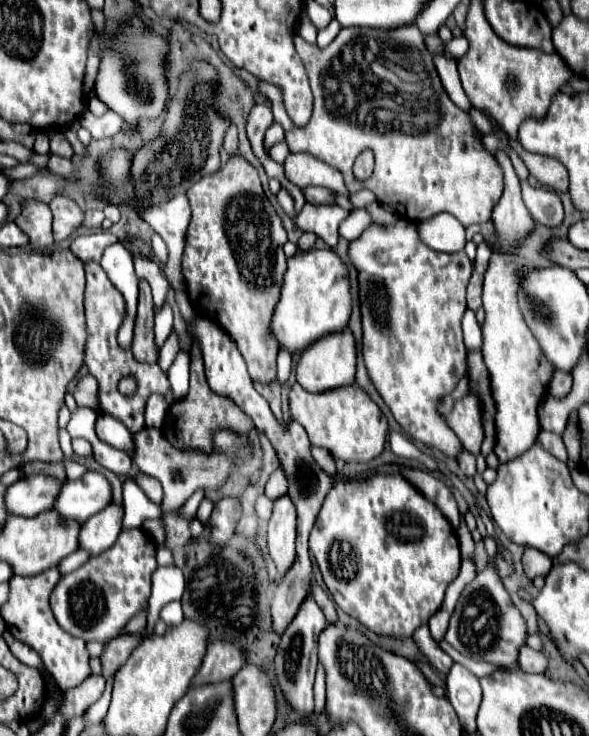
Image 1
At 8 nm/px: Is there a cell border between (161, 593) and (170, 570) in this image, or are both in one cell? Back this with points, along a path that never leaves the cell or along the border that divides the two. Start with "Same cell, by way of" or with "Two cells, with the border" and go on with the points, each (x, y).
Same cell, by way of (170, 582)

